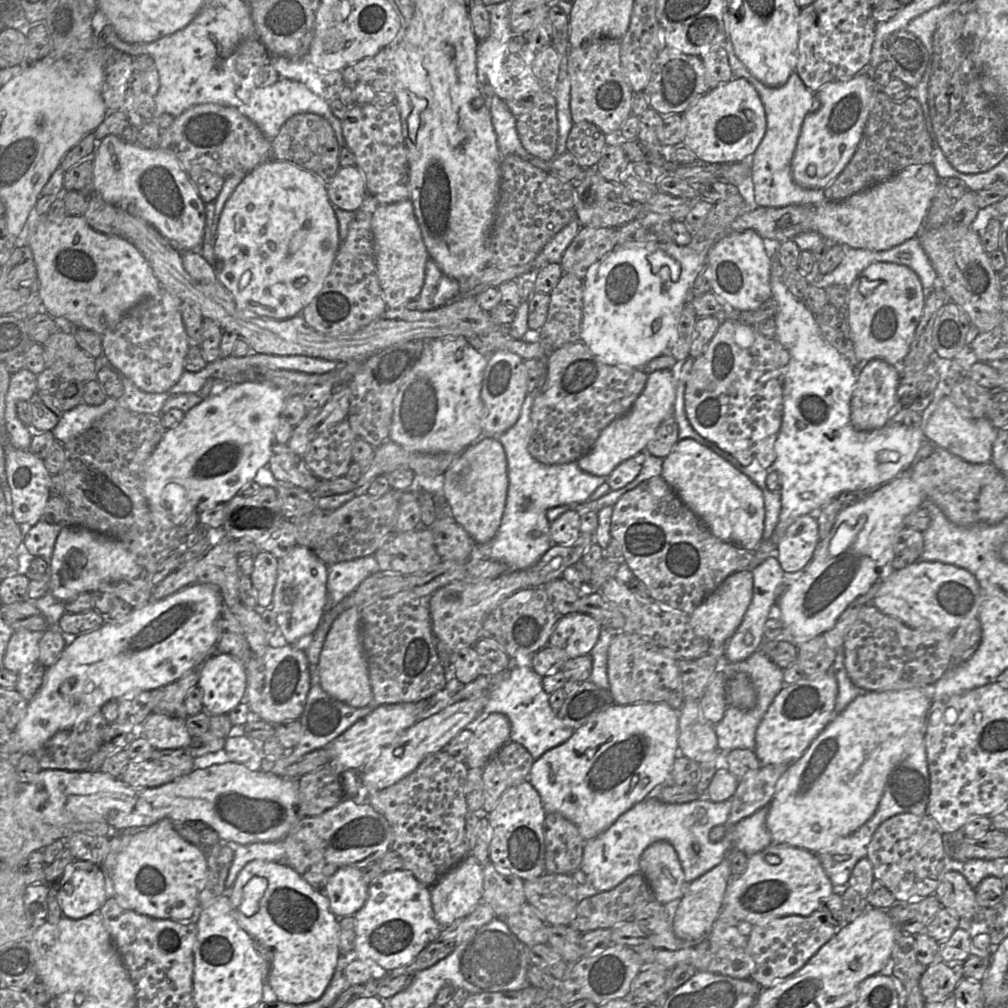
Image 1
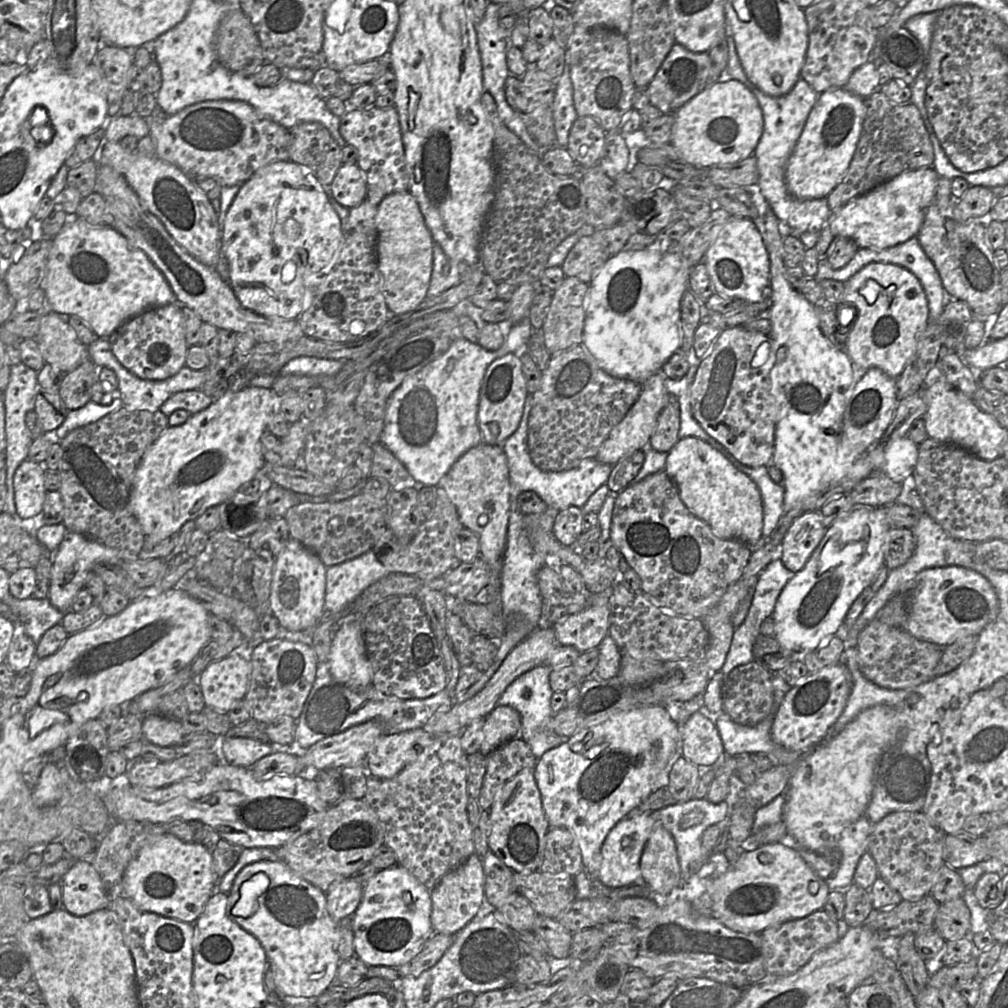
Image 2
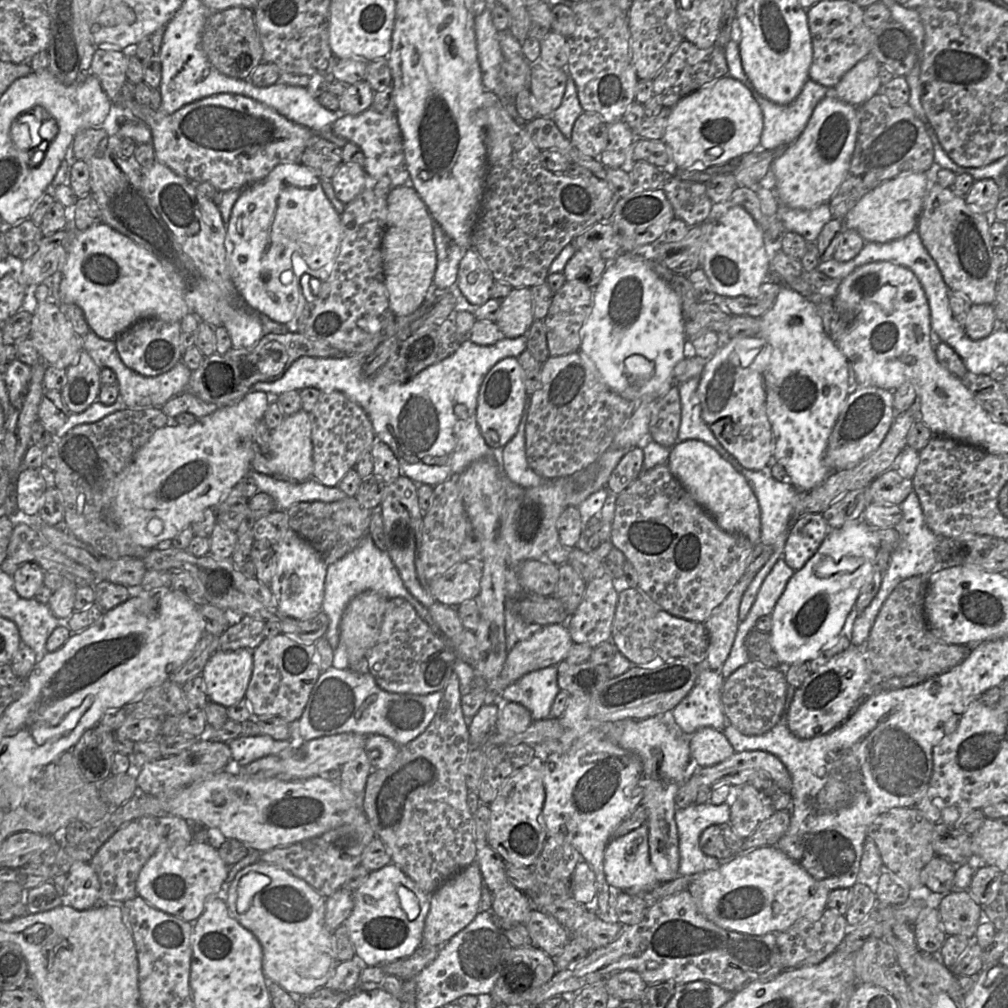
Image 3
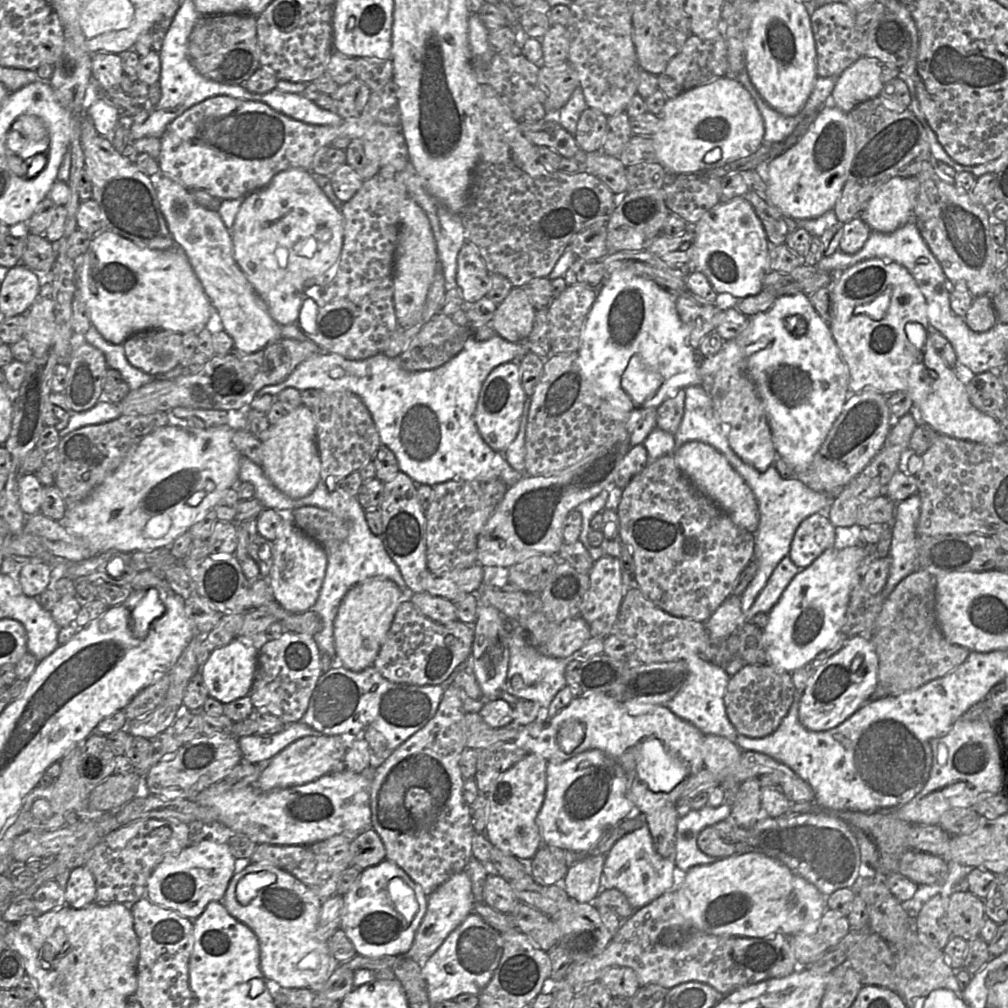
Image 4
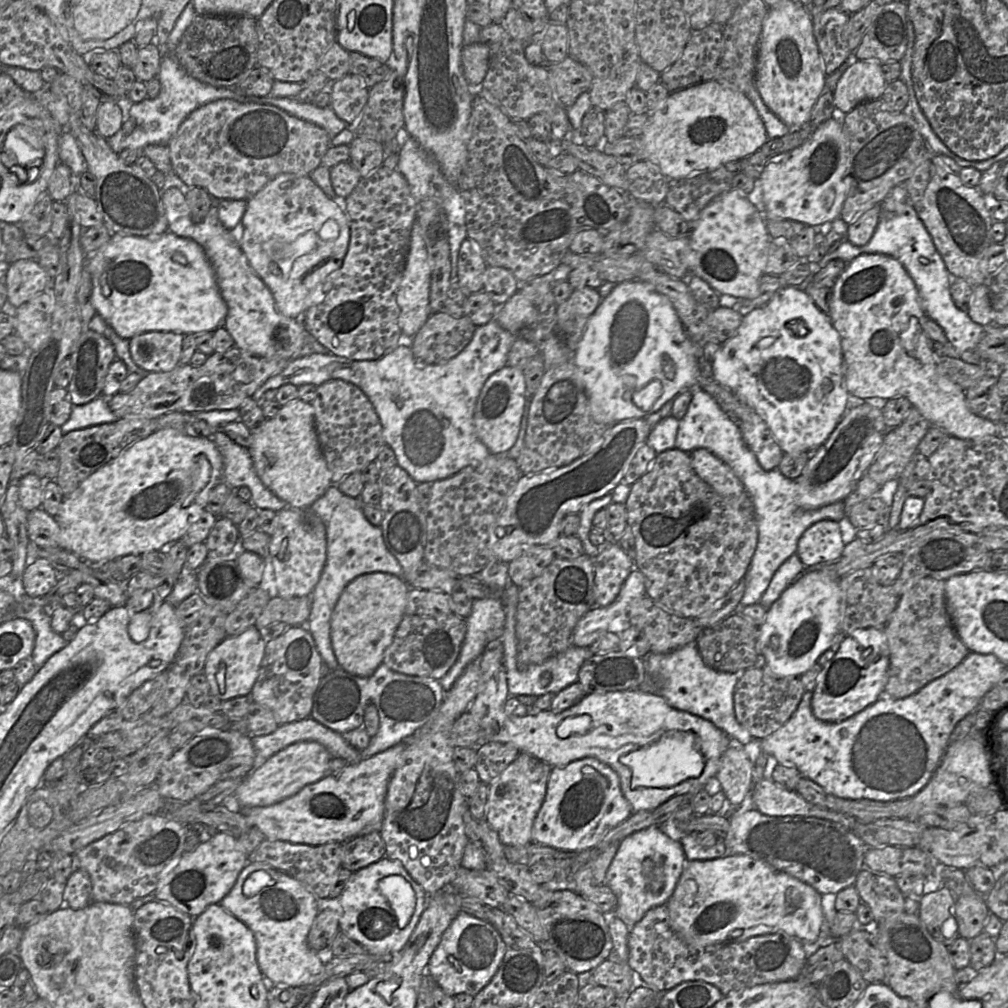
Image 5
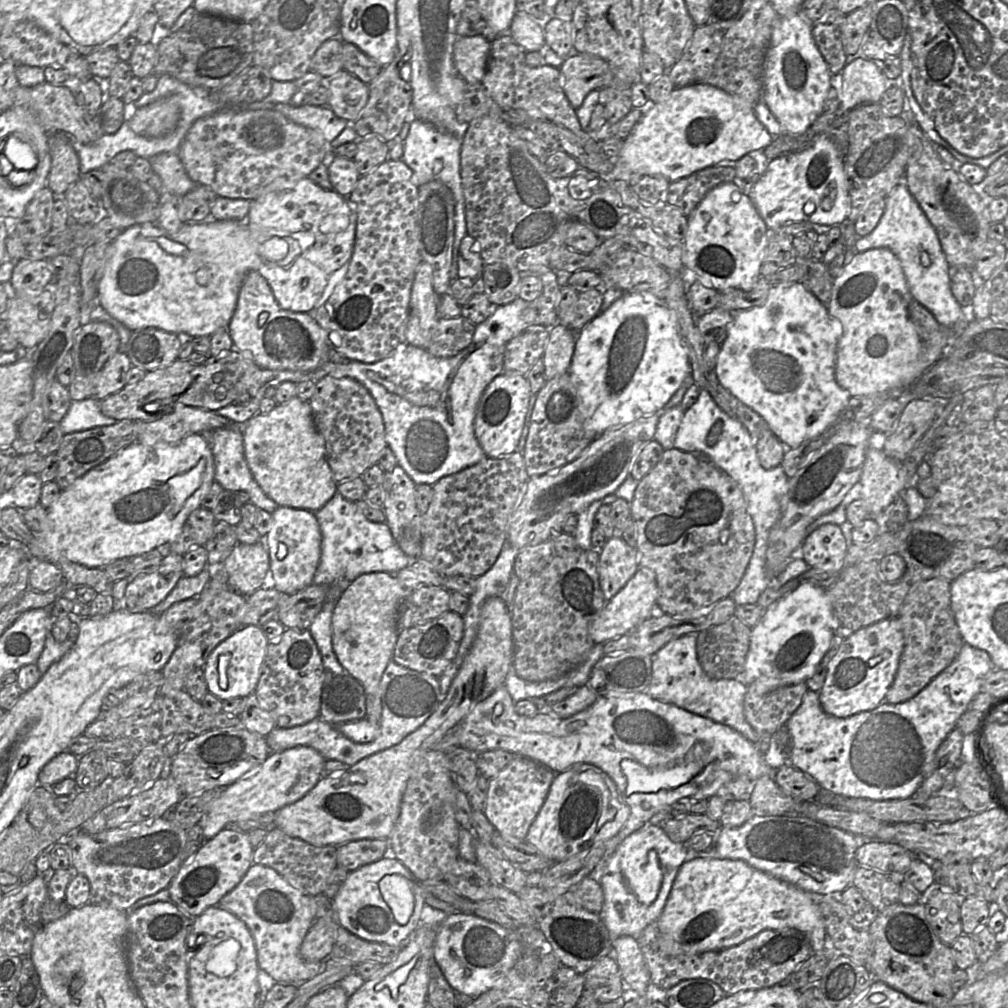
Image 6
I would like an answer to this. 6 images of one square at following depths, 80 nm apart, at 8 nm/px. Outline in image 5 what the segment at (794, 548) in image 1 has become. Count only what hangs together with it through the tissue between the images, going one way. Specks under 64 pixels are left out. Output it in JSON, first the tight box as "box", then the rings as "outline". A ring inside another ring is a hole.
{"box":[796,520,845,567],"outline":[[[821,520],[805,530],[796,554],[806,567],[839,560],[845,544],[842,526],[833,520]]]}

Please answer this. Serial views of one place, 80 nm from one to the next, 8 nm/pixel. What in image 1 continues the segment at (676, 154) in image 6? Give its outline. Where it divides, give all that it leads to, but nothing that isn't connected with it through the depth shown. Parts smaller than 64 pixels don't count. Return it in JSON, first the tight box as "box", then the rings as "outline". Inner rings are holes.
{"box":[683,78,766,164],"outline":[[[744,78],[730,81],[710,89],[684,113],[686,132],[683,144],[705,164],[734,163],[753,155],[766,132],[766,113],[756,89]]]}

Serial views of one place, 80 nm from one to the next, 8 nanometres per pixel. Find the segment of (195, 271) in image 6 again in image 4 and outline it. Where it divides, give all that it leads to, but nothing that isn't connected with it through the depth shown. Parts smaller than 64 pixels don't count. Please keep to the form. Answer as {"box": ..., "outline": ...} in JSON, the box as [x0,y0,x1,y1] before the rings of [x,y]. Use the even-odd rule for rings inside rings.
{"box":[75,231,214,345],"outline":[[[111,231],[93,238],[86,253],[75,261],[76,290],[80,293],[92,325],[102,337],[115,345],[144,330],[168,330],[185,334],[202,330],[213,318],[214,309],[187,256],[180,249],[152,250]]]}

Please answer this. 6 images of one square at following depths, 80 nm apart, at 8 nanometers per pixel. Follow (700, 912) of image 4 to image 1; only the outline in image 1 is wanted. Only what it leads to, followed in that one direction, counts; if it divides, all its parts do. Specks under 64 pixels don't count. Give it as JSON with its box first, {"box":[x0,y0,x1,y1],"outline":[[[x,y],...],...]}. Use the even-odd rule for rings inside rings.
{"box":[723,843,835,926],"outline":[[[771,843],[762,851],[748,856],[745,872],[738,878],[730,879],[723,898],[723,907],[729,909],[737,922],[747,922],[754,926],[775,917],[809,916],[819,910],[822,902],[834,891],[835,887],[815,854],[786,844]]]}

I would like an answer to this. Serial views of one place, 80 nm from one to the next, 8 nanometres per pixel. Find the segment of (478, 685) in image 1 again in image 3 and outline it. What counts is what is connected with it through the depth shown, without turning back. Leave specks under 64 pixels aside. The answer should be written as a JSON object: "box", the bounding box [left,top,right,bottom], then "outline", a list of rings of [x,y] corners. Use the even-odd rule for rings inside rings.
{"box":[503,666,560,721],"outline":[[[549,666],[529,672],[505,688],[503,702],[515,702],[527,708],[532,721],[550,717],[553,701],[560,691],[557,684],[557,666]]]}

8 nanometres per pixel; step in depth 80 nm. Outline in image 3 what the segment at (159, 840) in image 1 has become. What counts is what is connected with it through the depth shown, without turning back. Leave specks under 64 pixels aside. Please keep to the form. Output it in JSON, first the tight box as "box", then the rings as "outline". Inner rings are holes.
{"box":[137,842,230,922],"outline":[[[191,842],[185,846],[162,844],[141,869],[137,894],[153,907],[190,922],[202,915],[210,897],[220,893],[230,868],[221,859],[218,849],[206,842]]]}

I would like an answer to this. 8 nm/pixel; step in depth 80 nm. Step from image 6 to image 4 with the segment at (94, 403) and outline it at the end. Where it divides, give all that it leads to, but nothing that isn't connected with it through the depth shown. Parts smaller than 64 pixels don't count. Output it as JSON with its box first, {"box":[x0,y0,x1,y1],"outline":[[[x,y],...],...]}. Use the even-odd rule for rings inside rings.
{"box":[59,395,122,438],"outline":[[[105,395],[91,409],[73,412],[66,427],[59,431],[59,437],[63,438],[70,432],[87,425],[102,424],[120,417],[122,413],[118,404],[109,402],[105,399]]]}

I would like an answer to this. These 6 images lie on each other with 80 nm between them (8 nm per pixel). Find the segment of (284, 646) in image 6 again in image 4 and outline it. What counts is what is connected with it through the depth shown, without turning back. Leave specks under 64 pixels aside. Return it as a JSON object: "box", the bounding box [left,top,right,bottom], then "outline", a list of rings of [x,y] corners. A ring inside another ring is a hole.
{"box":[249,631,321,724],"outline":[[[284,631],[279,638],[267,641],[258,650],[257,670],[249,693],[254,709],[275,715],[285,724],[301,721],[321,674],[320,651],[314,638],[305,634]]]}

